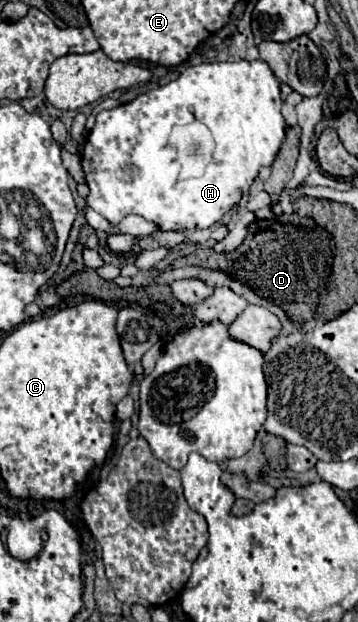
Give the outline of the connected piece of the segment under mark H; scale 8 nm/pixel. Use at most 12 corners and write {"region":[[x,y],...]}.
{"region":[[264,61],[96,115],[86,203],[206,229],[286,135]]}

